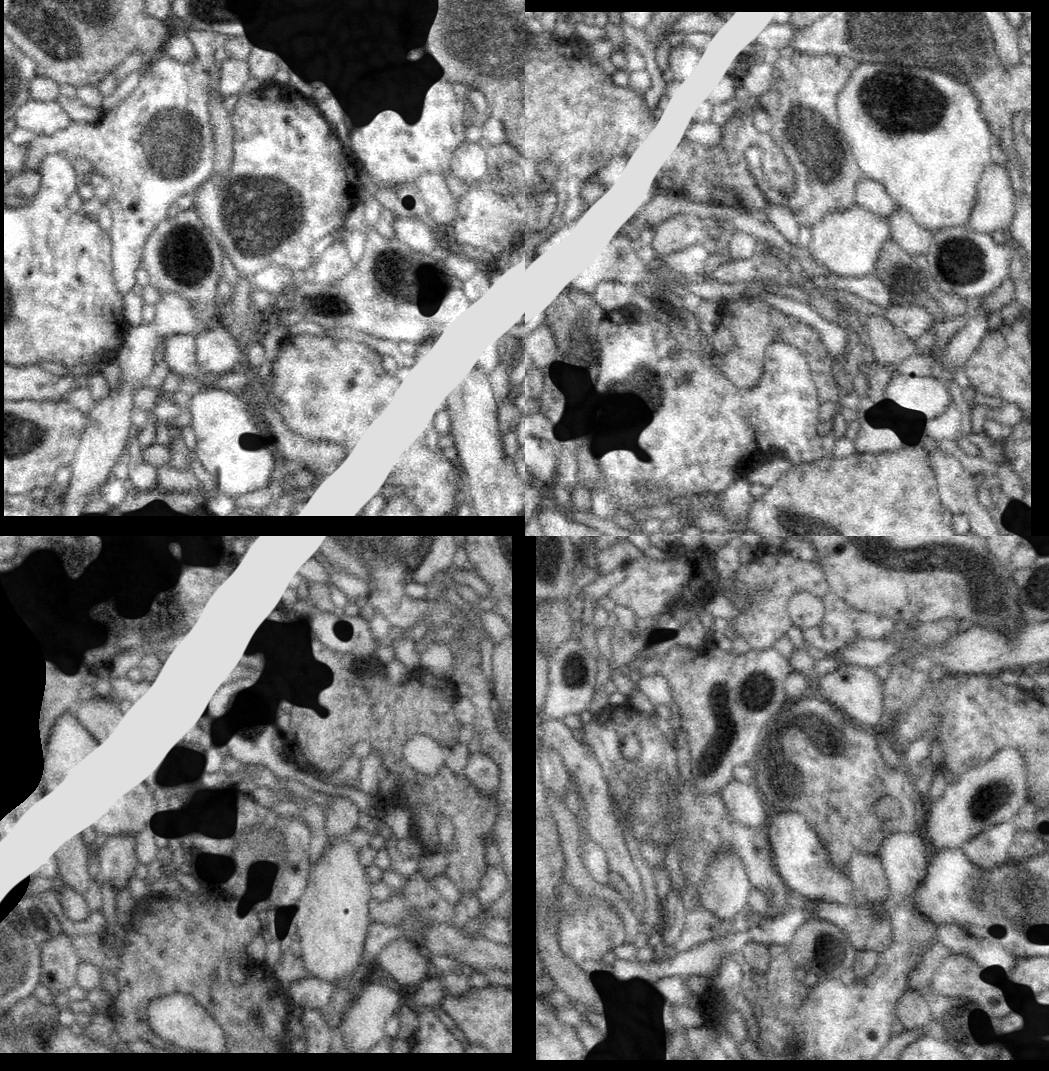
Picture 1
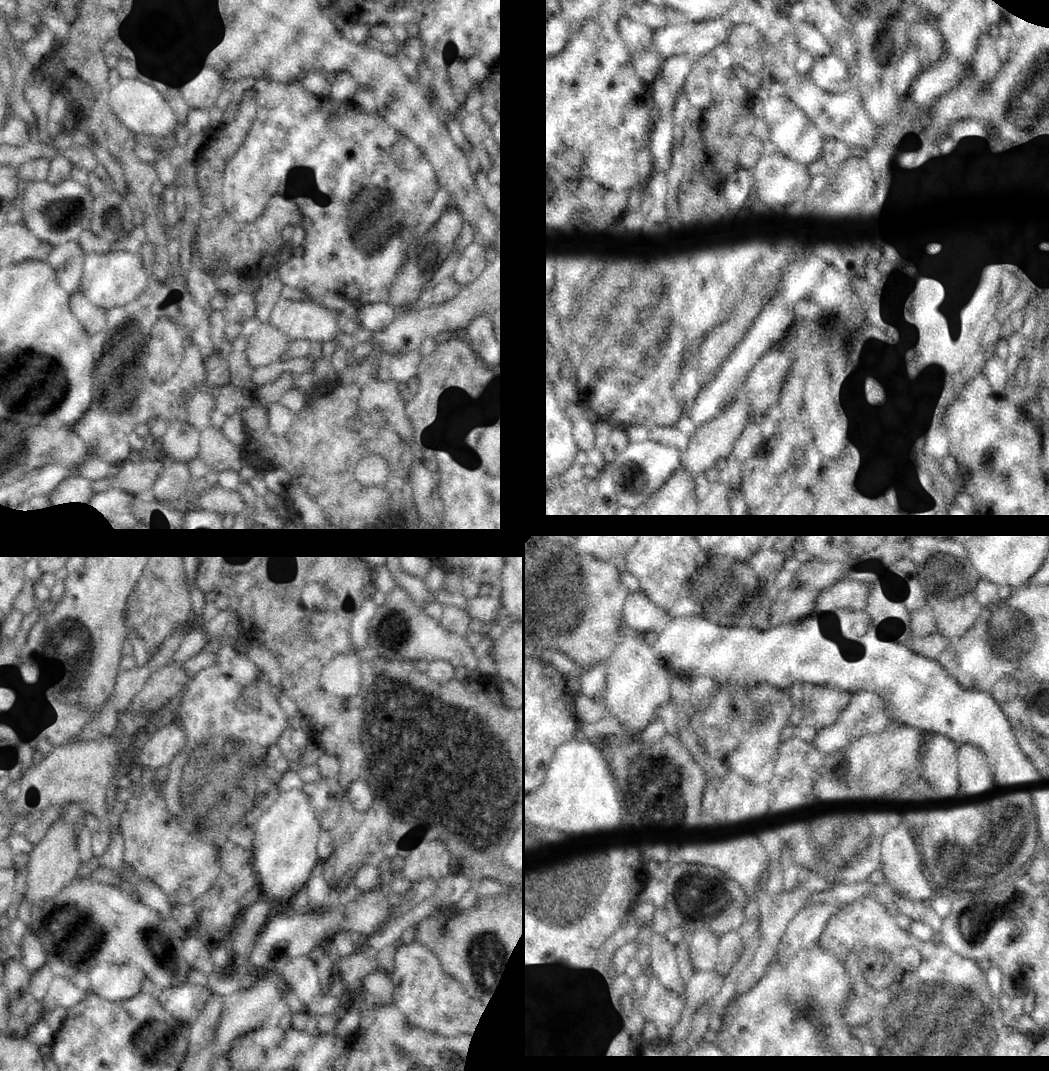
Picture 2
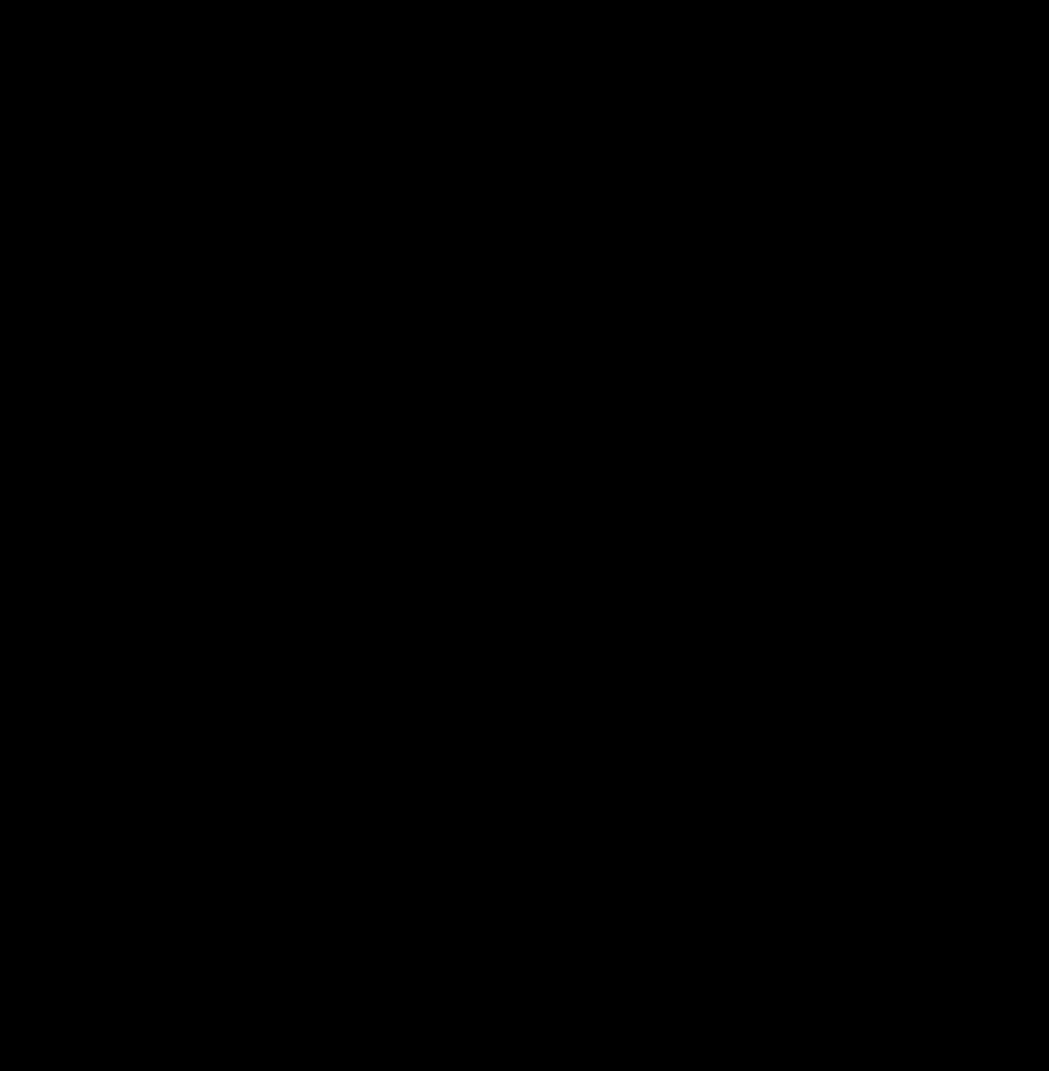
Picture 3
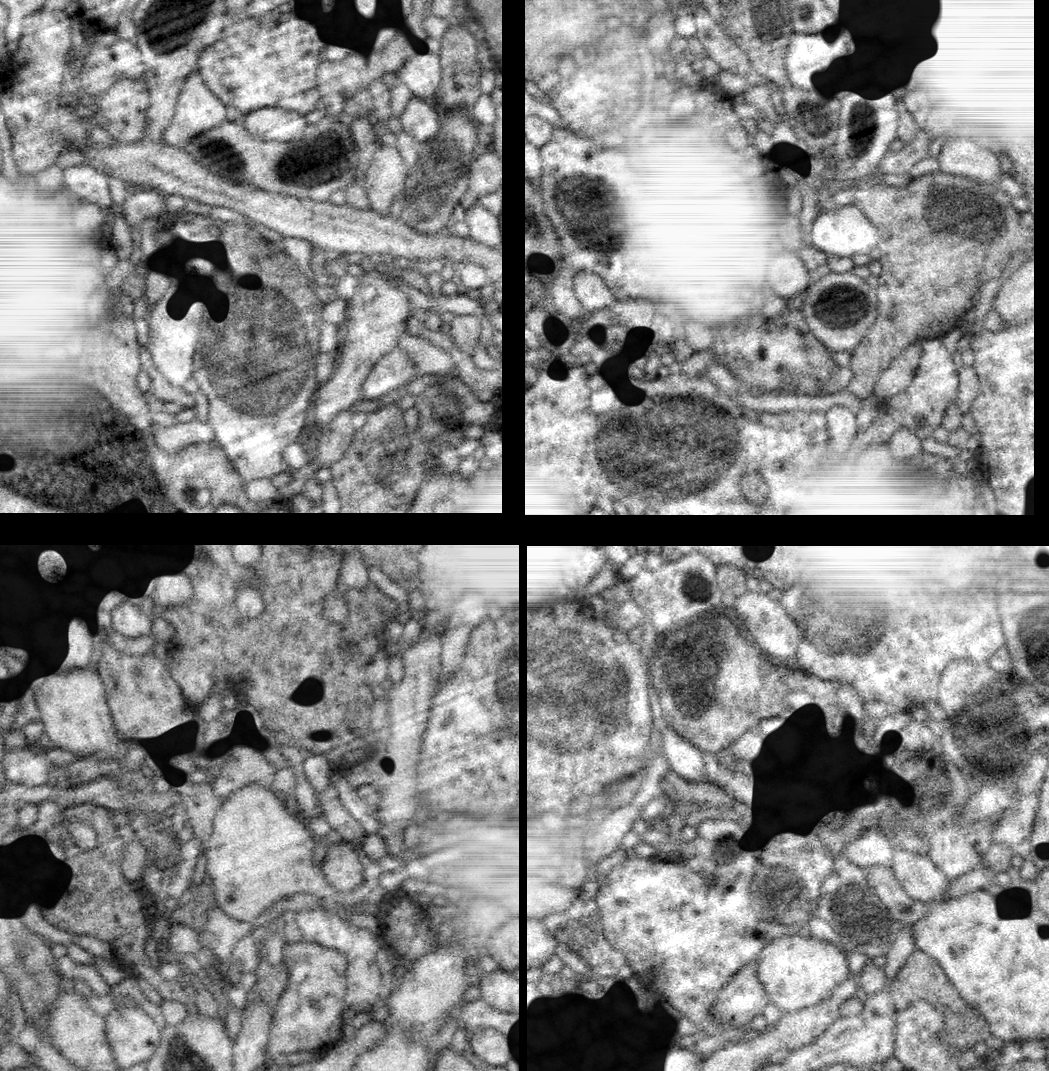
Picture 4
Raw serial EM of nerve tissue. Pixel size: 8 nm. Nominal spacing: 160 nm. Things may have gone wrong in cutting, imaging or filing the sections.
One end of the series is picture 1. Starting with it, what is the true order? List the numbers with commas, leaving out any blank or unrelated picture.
1, 2, 4

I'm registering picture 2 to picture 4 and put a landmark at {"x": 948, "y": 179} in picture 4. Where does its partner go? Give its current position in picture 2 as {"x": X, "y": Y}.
{"x": 23, "y": 113}

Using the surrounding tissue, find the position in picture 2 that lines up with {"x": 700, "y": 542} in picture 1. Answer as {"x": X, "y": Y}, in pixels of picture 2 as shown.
{"x": 428, "y": 36}

